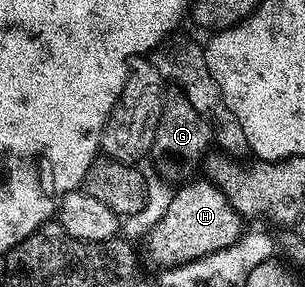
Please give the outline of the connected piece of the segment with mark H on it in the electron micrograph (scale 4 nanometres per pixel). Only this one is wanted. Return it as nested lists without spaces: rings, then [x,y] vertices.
[[[194,179],[172,194],[166,214],[156,228],[150,230],[149,253],[161,267],[186,265],[188,261],[231,247],[243,234],[241,224],[241,214],[219,186],[208,179]]]

